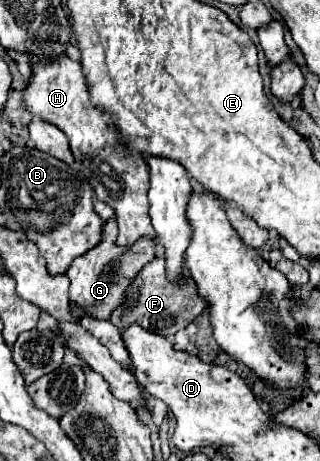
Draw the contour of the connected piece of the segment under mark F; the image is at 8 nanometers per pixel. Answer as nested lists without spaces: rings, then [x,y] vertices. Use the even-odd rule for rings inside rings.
[[[154,257],[146,267],[142,267],[140,275],[132,283],[132,297],[134,297],[134,301],[126,307],[116,309],[110,317],[110,321],[118,329],[124,329],[132,323],[138,323],[144,329],[148,329],[152,333],[158,333],[162,337],[172,337],[174,333],[184,329],[206,307],[204,299],[196,293],[196,285],[192,283],[190,275],[186,275],[186,279],[182,279],[180,283],[170,283],[168,281],[166,269],[164,269],[164,257]]]

